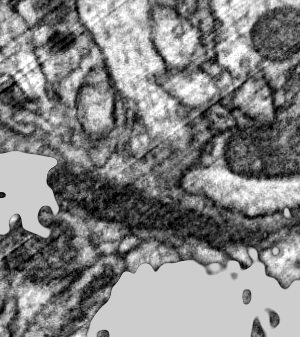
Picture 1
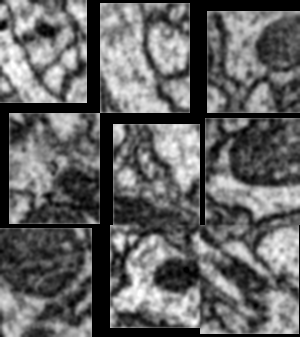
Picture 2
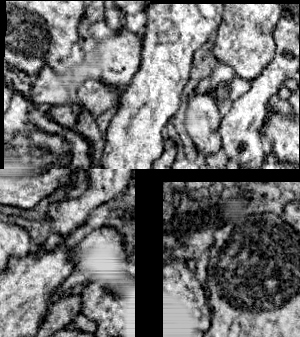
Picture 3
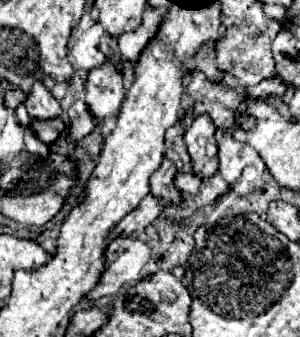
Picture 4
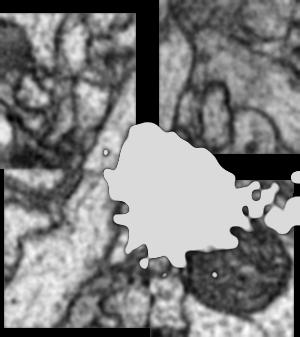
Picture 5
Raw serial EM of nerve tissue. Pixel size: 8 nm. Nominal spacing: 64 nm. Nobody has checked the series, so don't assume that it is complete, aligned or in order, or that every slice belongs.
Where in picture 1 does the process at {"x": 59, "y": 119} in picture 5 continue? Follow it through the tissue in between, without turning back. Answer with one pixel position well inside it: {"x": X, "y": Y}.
{"x": 191, "y": 87}

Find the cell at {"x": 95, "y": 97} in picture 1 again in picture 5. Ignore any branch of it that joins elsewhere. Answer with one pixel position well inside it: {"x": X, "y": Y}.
{"x": 215, "y": 117}

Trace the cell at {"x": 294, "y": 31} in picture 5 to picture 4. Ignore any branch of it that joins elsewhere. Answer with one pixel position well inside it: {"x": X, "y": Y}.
{"x": 272, "y": 87}

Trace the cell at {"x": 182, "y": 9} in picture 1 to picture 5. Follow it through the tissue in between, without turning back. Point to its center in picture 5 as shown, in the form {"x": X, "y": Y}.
{"x": 104, "y": 57}

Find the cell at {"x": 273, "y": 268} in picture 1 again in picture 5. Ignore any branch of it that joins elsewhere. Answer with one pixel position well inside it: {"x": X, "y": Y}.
{"x": 14, "y": 220}

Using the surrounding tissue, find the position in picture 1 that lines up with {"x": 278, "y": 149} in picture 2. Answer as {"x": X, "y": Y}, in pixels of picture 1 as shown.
{"x": 273, "y": 143}

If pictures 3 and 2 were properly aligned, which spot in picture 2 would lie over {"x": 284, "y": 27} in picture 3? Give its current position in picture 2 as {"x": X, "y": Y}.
{"x": 1, "y": 13}

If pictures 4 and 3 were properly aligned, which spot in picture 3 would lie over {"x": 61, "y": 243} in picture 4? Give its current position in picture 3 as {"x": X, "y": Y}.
{"x": 50, "y": 223}

